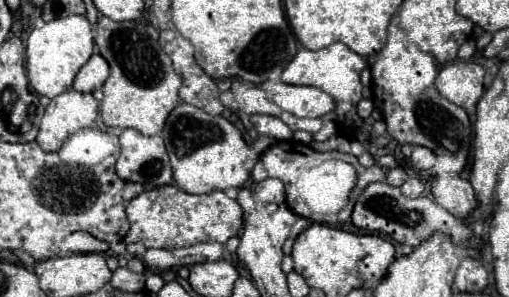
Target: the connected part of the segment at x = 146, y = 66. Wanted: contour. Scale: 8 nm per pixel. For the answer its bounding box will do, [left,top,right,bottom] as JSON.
[96,19,182,135]

